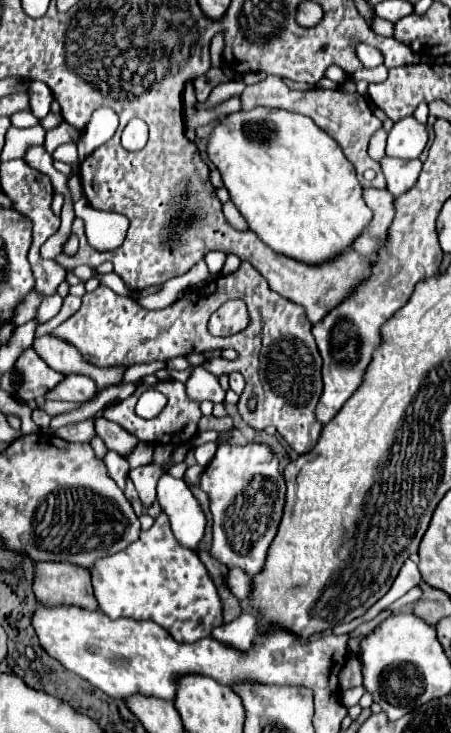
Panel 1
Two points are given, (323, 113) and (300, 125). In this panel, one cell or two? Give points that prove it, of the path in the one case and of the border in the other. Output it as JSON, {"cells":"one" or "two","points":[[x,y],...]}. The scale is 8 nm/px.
{"cells":"two","points":[[267,107],[288,109],[293,113],[300,113],[313,119],[329,137],[333,137],[339,143],[345,157],[354,165],[357,179],[361,184]]}

